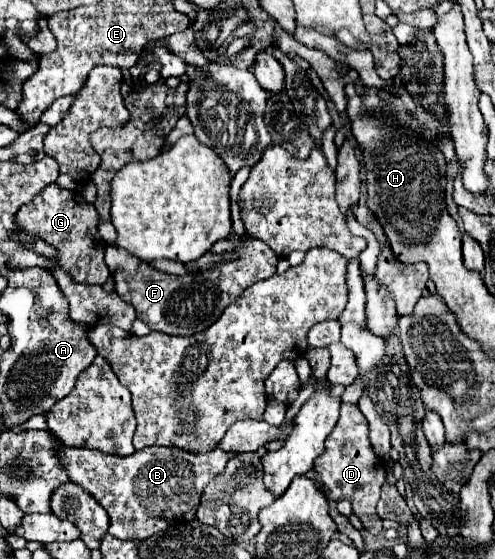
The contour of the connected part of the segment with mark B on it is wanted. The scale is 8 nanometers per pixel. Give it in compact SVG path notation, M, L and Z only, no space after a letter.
M62 445L60 457L70 479L108 511L108 533L122 541L140 541L164 531L164 523L194 519L206 483L218 477L228 463L222 449L190 453L178 447L146 447L130 457L114 457L94 449Z

